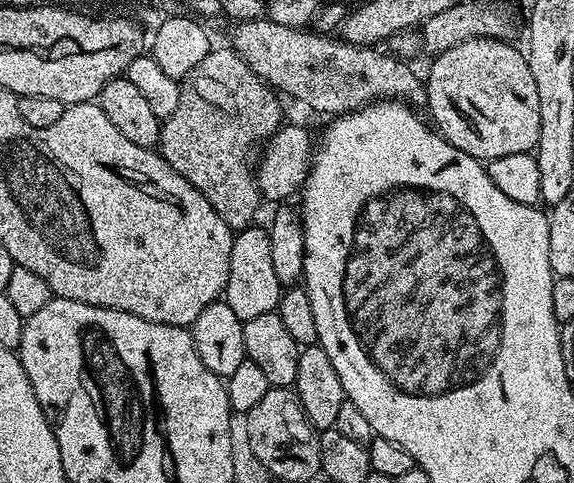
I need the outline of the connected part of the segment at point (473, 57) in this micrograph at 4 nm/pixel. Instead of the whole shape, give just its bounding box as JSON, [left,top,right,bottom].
[425,38,539,160]

